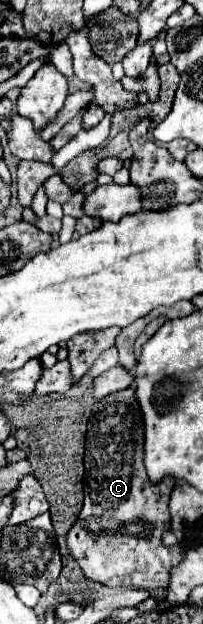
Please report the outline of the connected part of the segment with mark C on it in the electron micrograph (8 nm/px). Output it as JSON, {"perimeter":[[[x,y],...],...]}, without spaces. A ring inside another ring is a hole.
{"perimeter":[[[132,389],[112,393],[110,397],[104,397],[102,401],[94,403],[92,417],[88,421],[86,453],[84,453],[84,505],[80,517],[68,531],[66,545],[86,579],[102,583],[106,587],[138,587],[138,589],[156,591],[168,587],[170,571],[184,559],[184,553],[178,547],[166,547],[162,543],[164,531],[166,529],[170,531],[168,499],[174,479],[168,481],[164,479],[156,485],[148,481],[142,463],[144,459],[142,443],[144,443],[142,415]]]}

